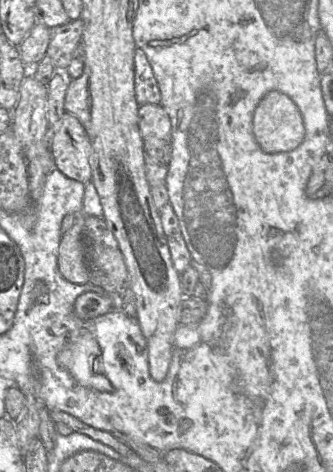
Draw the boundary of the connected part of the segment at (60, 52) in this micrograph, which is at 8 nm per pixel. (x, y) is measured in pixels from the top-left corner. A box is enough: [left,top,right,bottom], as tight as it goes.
[47,17,84,72]

